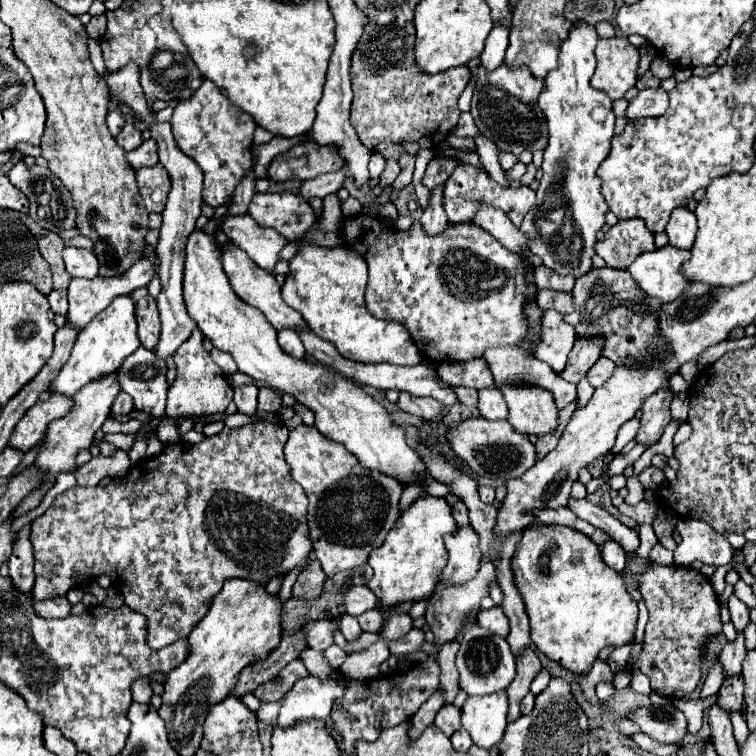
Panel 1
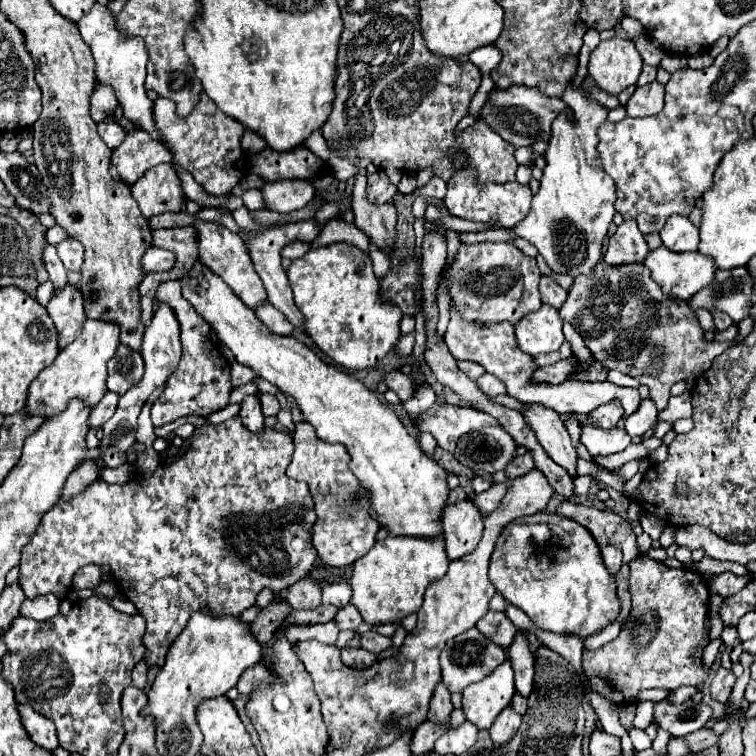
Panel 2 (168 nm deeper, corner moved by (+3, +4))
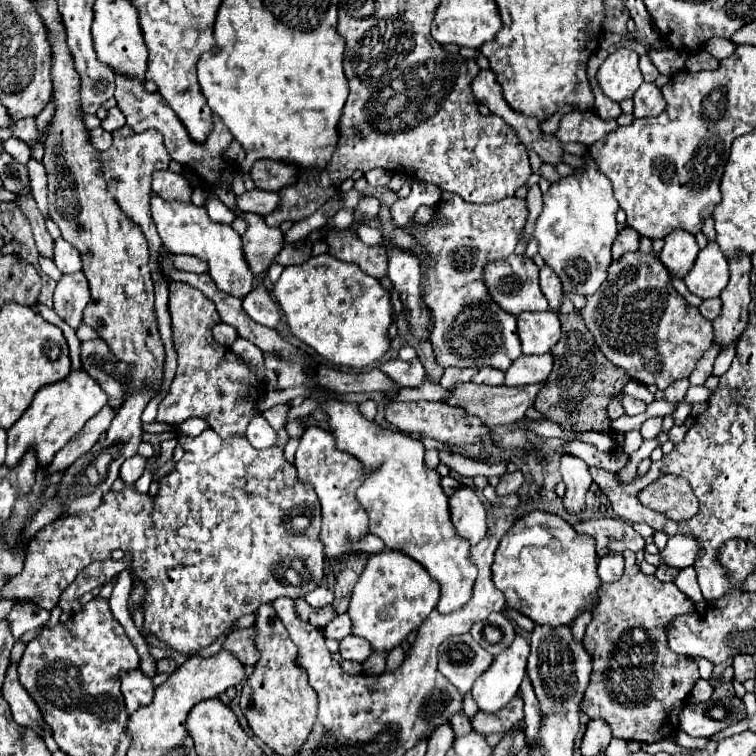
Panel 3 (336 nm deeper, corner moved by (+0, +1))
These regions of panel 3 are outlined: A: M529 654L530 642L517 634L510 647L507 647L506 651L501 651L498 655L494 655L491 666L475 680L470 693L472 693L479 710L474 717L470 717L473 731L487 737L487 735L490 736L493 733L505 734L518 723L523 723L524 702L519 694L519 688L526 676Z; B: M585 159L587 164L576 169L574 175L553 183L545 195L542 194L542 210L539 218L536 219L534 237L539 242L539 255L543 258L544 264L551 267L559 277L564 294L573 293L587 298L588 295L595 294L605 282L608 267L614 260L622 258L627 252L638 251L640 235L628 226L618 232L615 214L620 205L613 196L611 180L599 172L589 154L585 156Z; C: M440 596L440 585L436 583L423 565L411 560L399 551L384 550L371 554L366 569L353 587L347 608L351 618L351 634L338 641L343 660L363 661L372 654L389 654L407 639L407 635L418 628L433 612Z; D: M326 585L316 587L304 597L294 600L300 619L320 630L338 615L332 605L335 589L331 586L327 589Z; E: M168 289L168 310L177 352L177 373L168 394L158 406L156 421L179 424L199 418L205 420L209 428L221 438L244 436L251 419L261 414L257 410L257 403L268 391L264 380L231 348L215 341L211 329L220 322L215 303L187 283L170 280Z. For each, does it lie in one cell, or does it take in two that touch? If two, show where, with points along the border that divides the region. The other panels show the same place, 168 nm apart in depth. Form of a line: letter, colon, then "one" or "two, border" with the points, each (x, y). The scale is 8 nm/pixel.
A: two, border (518, 694), (494, 713), (479, 710)
B: two, border (618, 232), (611, 245), (611, 256), (614, 259)
C: two, border (351, 634), (363, 638), (370, 645), (372, 653)
D: two, border (301, 598), (313, 607), (331, 604)
E: one

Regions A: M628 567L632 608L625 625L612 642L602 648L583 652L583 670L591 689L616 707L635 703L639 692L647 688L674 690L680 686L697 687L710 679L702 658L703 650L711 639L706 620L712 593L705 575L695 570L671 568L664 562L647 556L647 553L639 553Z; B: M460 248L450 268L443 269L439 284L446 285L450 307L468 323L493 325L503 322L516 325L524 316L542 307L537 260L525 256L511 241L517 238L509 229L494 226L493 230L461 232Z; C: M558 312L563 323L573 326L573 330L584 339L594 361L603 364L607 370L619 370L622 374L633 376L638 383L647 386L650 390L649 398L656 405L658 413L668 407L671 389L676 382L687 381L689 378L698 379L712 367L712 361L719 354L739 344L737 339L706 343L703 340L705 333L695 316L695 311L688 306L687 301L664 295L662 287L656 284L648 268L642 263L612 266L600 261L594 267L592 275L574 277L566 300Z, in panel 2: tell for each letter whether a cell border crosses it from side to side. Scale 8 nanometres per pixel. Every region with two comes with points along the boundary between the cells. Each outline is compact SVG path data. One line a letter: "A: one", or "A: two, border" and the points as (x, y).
A: one
B: two, border (461, 242), (497, 240), (510, 243)
C: one

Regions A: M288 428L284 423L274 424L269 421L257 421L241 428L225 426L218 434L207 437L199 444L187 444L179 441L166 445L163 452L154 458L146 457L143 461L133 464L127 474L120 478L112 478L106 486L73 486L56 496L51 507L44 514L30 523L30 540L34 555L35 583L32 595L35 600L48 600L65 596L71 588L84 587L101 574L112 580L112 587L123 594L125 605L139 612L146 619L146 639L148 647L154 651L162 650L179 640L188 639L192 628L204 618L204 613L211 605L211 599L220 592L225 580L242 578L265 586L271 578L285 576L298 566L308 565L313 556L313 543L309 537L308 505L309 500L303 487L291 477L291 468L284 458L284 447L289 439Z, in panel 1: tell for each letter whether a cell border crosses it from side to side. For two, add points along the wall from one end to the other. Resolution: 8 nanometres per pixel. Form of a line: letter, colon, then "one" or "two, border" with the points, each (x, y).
A: one

